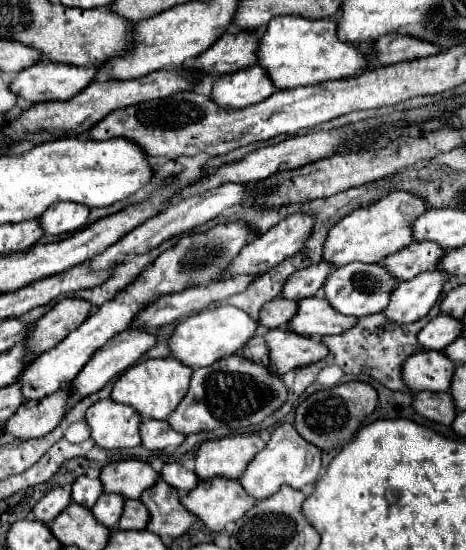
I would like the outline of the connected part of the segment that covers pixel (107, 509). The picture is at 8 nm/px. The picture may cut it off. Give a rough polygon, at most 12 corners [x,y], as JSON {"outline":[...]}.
{"outline":[[105,494],[93,506],[95,518],[115,528],[125,498]]}

